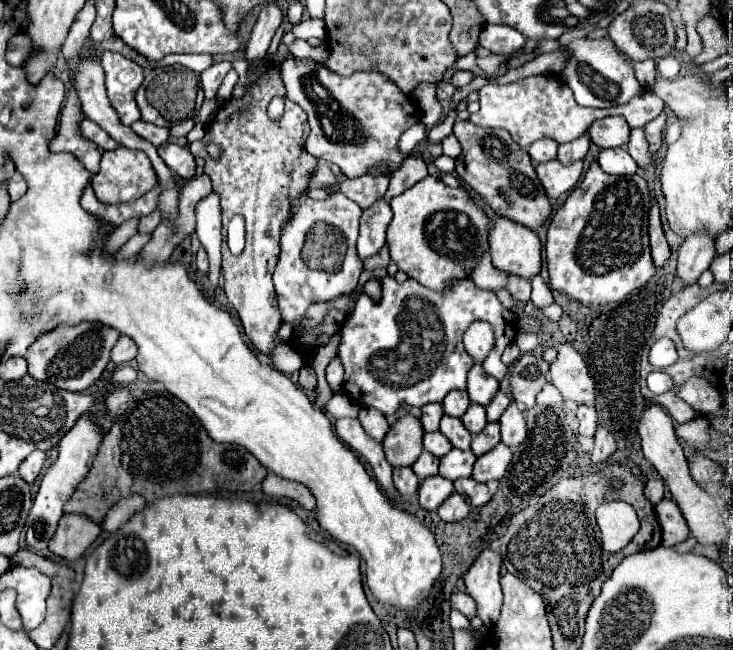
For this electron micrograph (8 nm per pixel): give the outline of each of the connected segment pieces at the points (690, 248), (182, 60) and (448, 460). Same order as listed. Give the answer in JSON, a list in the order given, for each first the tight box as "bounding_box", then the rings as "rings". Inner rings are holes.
[{"bounding_box":[677,231,715,285],"rings":[[[699,231],[685,237],[685,241],[679,247],[677,277],[683,279],[683,283],[687,285],[695,283],[699,275],[705,269],[709,269],[713,257],[715,257],[715,239],[711,235]]]},{"bounding_box":[153,54,213,73],"rings":[[[171,54],[163,57],[161,61],[155,61],[153,65],[161,67],[161,65],[175,65],[175,63],[201,73],[203,69],[207,69],[213,64],[213,58],[209,54]]]},{"bounding_box":[439,449,475,479],"rings":[[[451,449],[447,455],[441,457],[439,465],[439,475],[445,479],[461,479],[461,477],[471,477],[471,469],[475,463],[475,455],[471,451],[461,451],[461,449]]]}]

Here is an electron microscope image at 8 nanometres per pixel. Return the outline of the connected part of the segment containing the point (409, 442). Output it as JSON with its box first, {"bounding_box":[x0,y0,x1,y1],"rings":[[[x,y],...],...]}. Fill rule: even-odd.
{"bounding_box":[383,415,423,467],"rings":[[[413,415],[399,417],[387,431],[383,439],[385,457],[393,467],[413,465],[417,455],[423,451],[421,439],[423,439],[423,427],[421,421]]]}

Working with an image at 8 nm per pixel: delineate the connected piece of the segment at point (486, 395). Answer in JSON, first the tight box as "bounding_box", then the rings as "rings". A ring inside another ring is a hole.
{"bounding_box":[467,363,499,405],"rings":[[[479,363],[473,365],[473,369],[469,371],[469,377],[467,377],[469,399],[475,403],[481,403],[481,405],[487,405],[493,399],[497,389],[499,389],[499,381],[495,377],[487,375]]]}

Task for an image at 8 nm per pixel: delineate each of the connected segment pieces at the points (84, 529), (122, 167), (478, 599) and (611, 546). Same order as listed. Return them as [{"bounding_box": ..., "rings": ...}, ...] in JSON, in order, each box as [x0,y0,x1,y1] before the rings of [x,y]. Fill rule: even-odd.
[{"bounding_box":[49,515,101,559],"rings":[[[63,515],[53,539],[49,541],[49,551],[63,559],[79,559],[99,533],[101,527],[85,515]]]},{"bounding_box":[91,147,157,203],"rings":[[[119,147],[113,151],[105,151],[101,157],[101,169],[93,177],[91,187],[99,201],[103,203],[127,203],[143,197],[147,191],[157,187],[157,173],[143,151]]]},{"bounding_box":[463,545,503,627],"rings":[[[487,545],[481,551],[481,555],[473,561],[469,571],[463,575],[467,593],[477,603],[477,615],[487,627],[495,623],[503,603],[503,593],[499,585],[499,567],[501,557],[491,549],[491,545]]]},{"bounding_box":[597,501,639,553],"rings":[[[623,501],[603,503],[597,509],[597,525],[601,529],[601,545],[609,553],[623,549],[639,531],[635,509]]]}]

